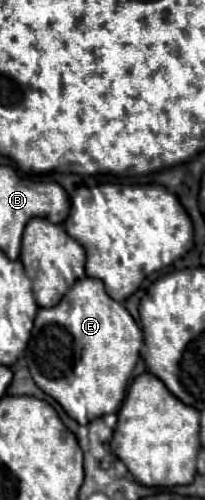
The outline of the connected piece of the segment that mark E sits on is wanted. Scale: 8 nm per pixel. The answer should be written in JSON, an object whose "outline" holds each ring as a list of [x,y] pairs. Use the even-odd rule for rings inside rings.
{"outline":[[[82,278],[66,292],[66,296],[56,306],[38,310],[24,358],[38,388],[52,396],[72,420],[76,420],[78,424],[88,424],[94,418],[118,412],[126,394],[128,378],[138,362],[140,348],[142,330],[138,328],[130,312],[124,308],[124,304],[112,300],[106,294],[102,280]]]}

